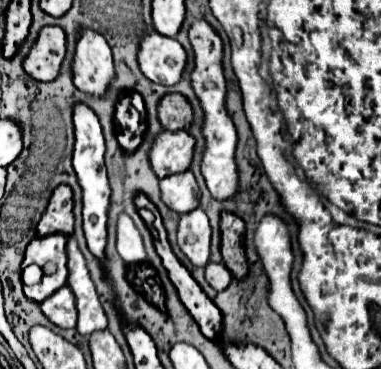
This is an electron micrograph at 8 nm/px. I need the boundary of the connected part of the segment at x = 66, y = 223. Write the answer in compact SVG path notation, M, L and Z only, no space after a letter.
M58 185L48 201L42 219L36 225L36 235L46 237L52 233L72 235L74 215L72 215L72 191L68 185Z

